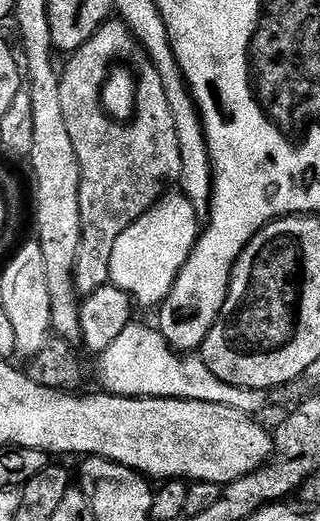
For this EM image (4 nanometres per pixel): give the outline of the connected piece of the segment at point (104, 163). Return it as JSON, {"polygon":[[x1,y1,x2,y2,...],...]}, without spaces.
{"polygon":[[110,19,77,53,71,54,62,65,60,73,60,94,62,95,62,116,66,118,66,127,70,140,74,143,74,155,78,155,80,168,80,190,78,207,82,215,82,235,78,243,78,255,74,263,74,283,76,292,87,295,98,291,110,282,110,254,114,243,118,243,122,231,130,223,150,211,152,204,163,197,179,182,182,175,182,154,178,151,178,130,174,127,174,111,170,111,170,102,166,99,166,90,162,87,162,78,154,71,152,62,141,60,140,70,135,70,136,111,132,120,121,123,112,120,104,110,104,84,108,74,117,63,128,63,138,53,136,37,119,19]]}

